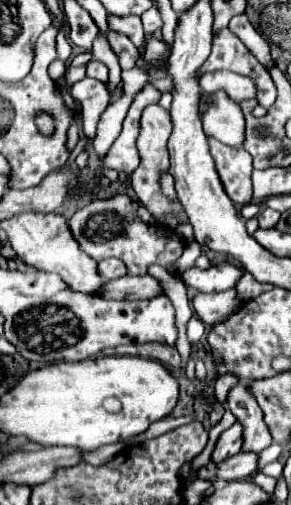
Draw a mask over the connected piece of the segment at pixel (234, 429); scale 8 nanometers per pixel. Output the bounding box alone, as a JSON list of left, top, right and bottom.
[212,423,242,463]

